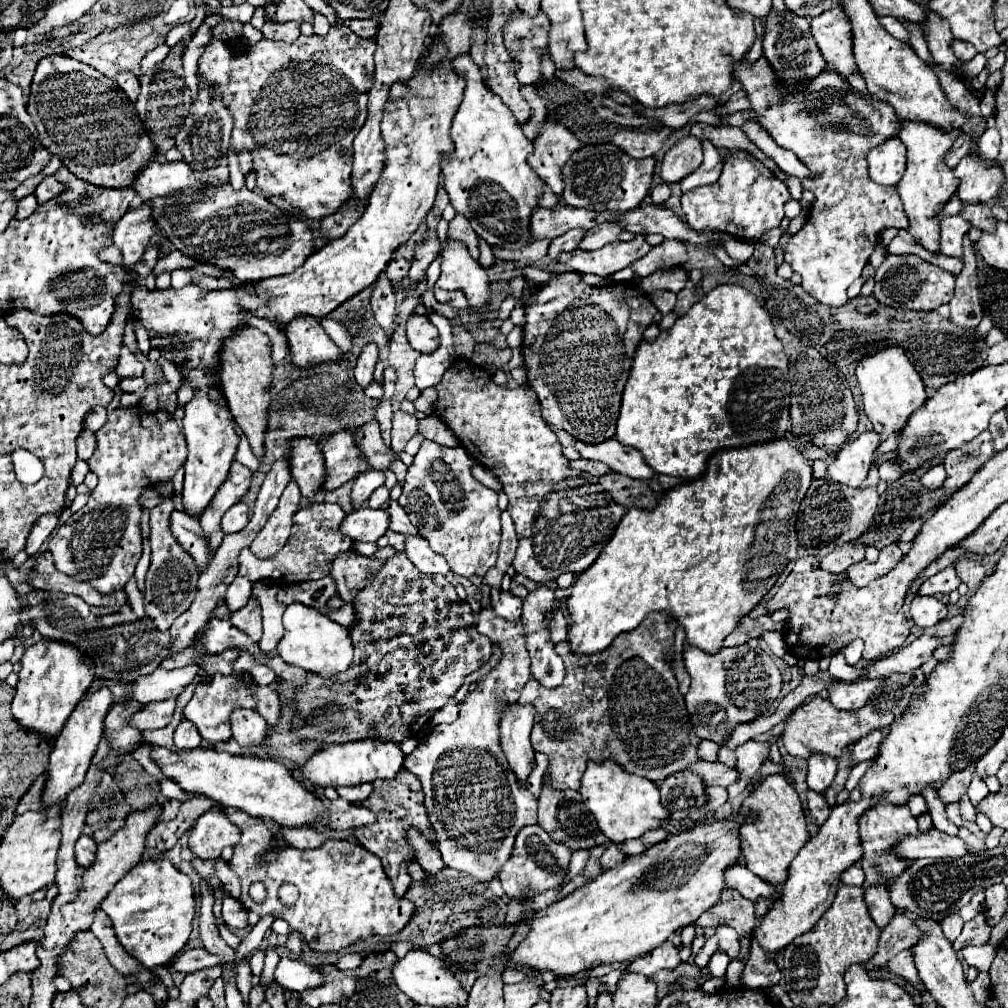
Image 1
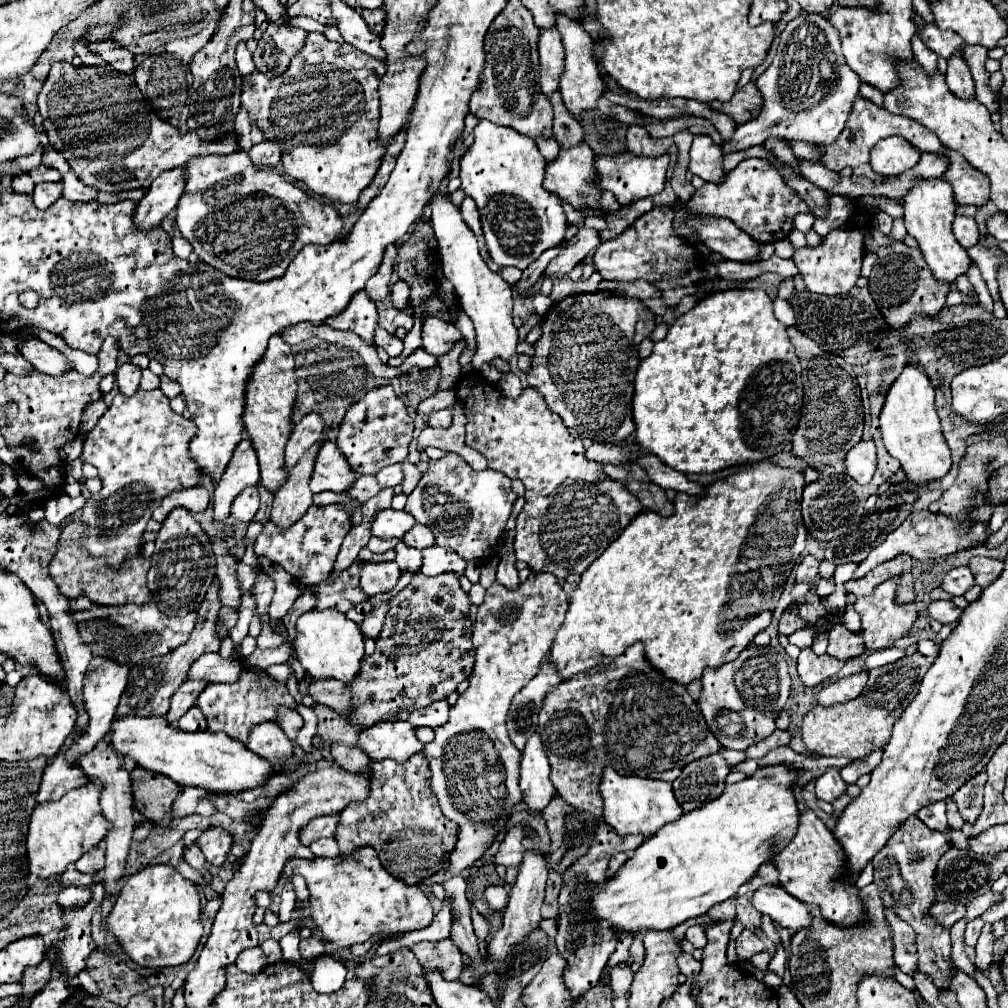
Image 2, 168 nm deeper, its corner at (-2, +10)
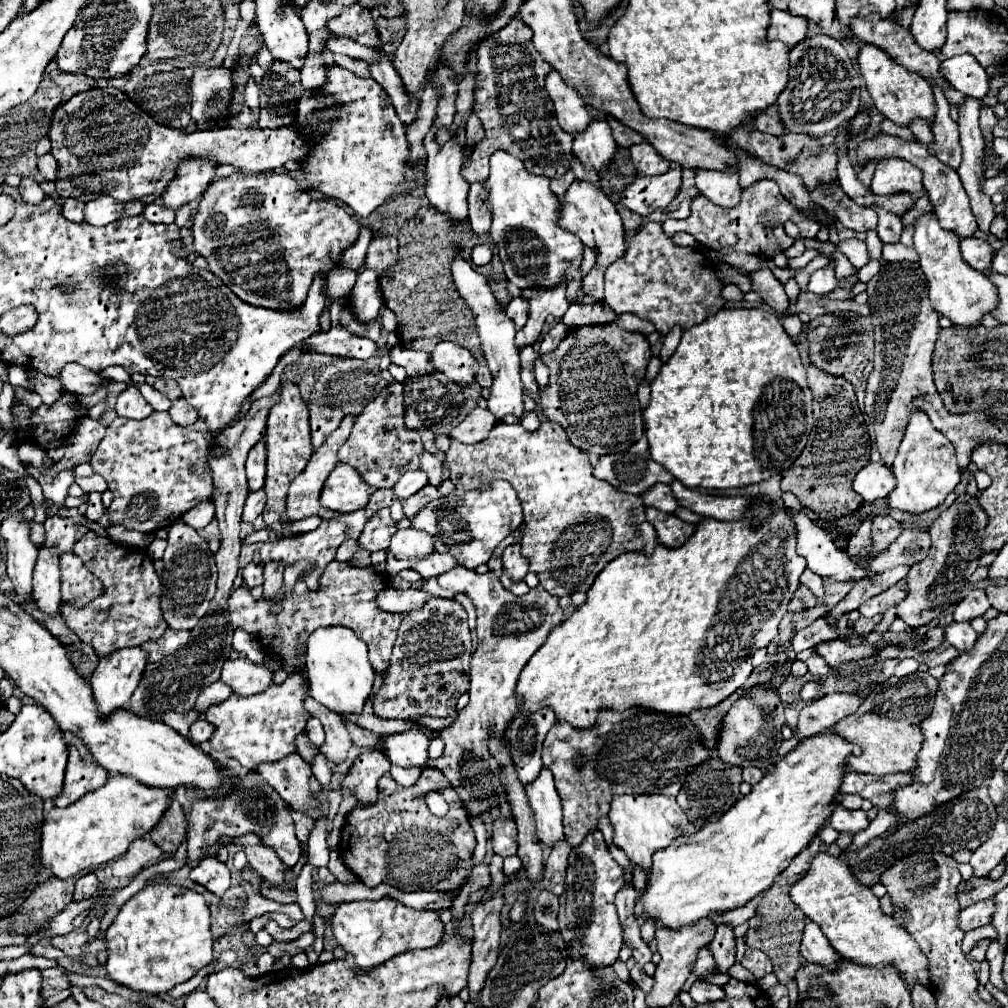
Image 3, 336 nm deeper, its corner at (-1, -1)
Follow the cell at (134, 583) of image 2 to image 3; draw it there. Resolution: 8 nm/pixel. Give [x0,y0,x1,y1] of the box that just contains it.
[59,530,167,658]

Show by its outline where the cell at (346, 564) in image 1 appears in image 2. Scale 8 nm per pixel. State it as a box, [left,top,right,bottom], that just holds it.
[360,561,400,595]

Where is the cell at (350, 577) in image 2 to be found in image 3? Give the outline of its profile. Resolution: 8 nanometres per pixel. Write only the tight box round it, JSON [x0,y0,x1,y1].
[229,560,403,676]

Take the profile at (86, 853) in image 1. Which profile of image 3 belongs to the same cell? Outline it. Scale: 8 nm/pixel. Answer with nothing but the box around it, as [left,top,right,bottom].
[73,874,99,902]

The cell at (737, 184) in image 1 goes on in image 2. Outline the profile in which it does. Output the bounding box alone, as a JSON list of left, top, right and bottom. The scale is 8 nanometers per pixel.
[686,159,808,243]

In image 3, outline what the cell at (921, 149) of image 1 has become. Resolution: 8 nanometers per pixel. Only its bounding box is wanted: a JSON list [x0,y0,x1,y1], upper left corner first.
[913,214,997,328]

